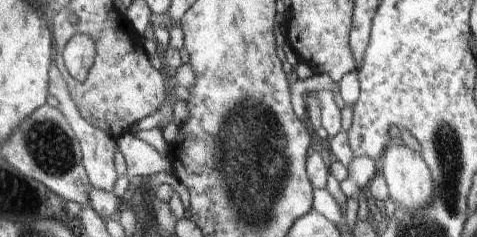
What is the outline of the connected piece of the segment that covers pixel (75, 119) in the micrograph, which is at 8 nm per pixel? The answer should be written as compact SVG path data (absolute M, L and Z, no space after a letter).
M53 59L51 68L49 69L49 94L59 101L58 109L64 114L64 117L68 120L70 127L76 134L80 144L81 156L83 157L83 166L85 167L92 187L105 192L112 192L114 183L116 183L116 179L119 177L114 165L115 151L117 150L115 139L107 133L104 133L100 128L95 128L81 116L81 113L71 98L60 70L56 67L56 62L58 62L57 59Z

